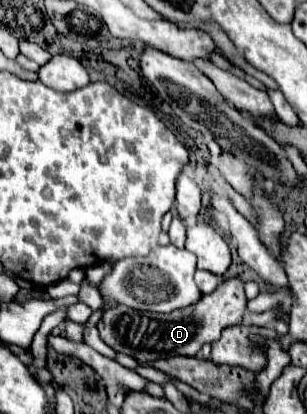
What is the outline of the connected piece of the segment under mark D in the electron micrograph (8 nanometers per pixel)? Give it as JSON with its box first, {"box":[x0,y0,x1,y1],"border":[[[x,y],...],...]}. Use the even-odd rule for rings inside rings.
{"box":[97,279,245,361],"border":[[[229,279],[223,281],[213,293],[203,295],[199,303],[171,311],[167,315],[163,313],[147,313],[147,311],[135,311],[125,309],[125,305],[115,305],[113,309],[107,309],[103,317],[97,323],[101,339],[113,347],[117,353],[131,355],[137,361],[157,361],[165,357],[195,357],[205,343],[217,341],[221,337],[221,331],[225,327],[237,325],[243,319],[245,313],[245,293],[243,293],[243,281]]]}

